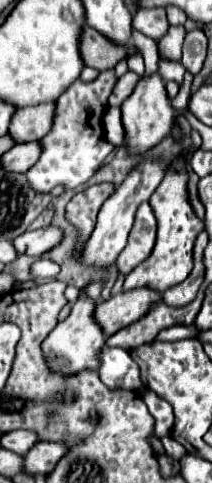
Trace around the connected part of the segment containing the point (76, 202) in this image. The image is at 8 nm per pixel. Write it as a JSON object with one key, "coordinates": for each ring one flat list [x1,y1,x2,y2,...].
{"coordinates":[[95,184,81,192,77,192,67,204,67,218,79,228,81,240,87,240,95,226,95,216,105,202,113,194,113,184]]}

